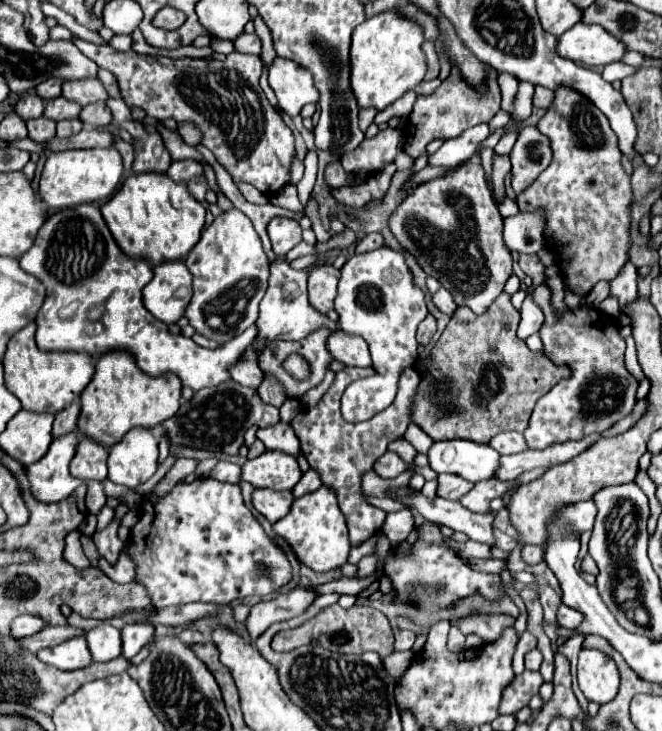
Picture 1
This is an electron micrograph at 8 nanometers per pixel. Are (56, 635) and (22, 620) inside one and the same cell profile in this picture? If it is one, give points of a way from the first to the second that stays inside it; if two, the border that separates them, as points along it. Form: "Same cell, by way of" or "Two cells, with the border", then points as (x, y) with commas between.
Two cells, with the border (17, 639), (23, 637), (32, 637), (33, 635), (35, 635), (35, 633), (40, 633), (41, 629), (44, 629), (48, 624)

